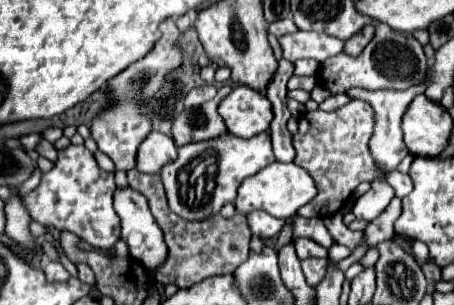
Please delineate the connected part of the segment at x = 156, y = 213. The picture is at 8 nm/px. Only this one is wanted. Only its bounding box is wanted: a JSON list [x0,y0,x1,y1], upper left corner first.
[129,169,251,287]

